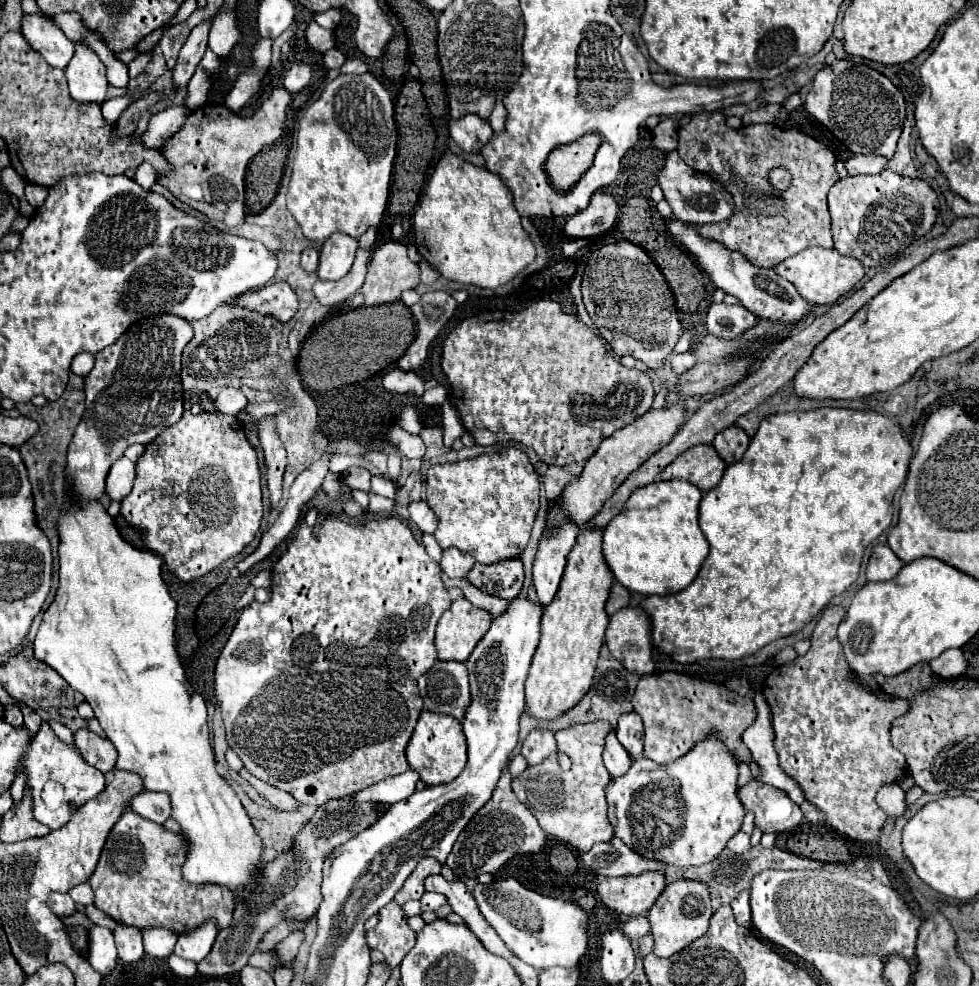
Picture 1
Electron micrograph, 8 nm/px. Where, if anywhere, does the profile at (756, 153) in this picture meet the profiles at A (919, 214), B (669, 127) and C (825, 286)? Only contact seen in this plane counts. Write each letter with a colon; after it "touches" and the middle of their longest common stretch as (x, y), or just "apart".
A: touches (829, 213)
B: touches (677, 137)
C: touches (801, 251)

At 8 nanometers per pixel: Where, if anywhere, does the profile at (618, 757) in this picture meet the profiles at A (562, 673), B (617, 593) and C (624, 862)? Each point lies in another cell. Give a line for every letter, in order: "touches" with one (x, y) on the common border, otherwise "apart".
A: apart
B: apart
C: apart

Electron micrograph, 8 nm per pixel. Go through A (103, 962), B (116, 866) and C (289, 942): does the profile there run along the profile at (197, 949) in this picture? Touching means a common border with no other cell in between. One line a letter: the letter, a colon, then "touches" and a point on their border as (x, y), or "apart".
A: apart
B: touches (202, 923)
C: apart

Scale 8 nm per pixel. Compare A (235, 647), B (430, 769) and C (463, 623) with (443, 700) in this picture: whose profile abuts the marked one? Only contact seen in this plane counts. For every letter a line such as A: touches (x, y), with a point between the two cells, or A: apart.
A: touches (418, 688)
B: touches (443, 713)
C: touches (452, 659)

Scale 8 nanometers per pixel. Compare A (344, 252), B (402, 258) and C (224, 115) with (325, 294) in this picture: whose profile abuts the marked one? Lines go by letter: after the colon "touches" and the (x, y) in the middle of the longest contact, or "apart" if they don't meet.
A: touches (345, 274)
B: touches (366, 269)
C: apart

